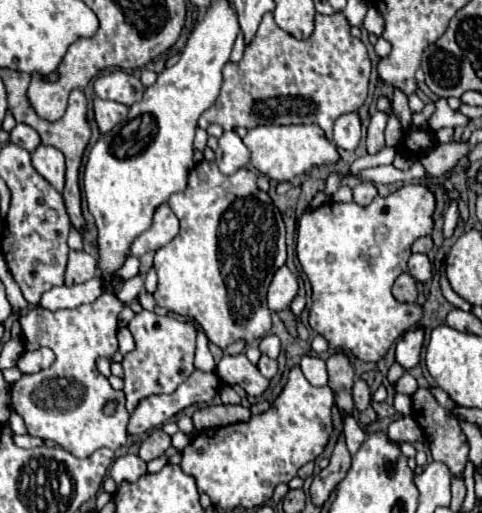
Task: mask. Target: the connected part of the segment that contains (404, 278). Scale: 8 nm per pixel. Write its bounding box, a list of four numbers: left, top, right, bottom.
[392,273,416,303]

